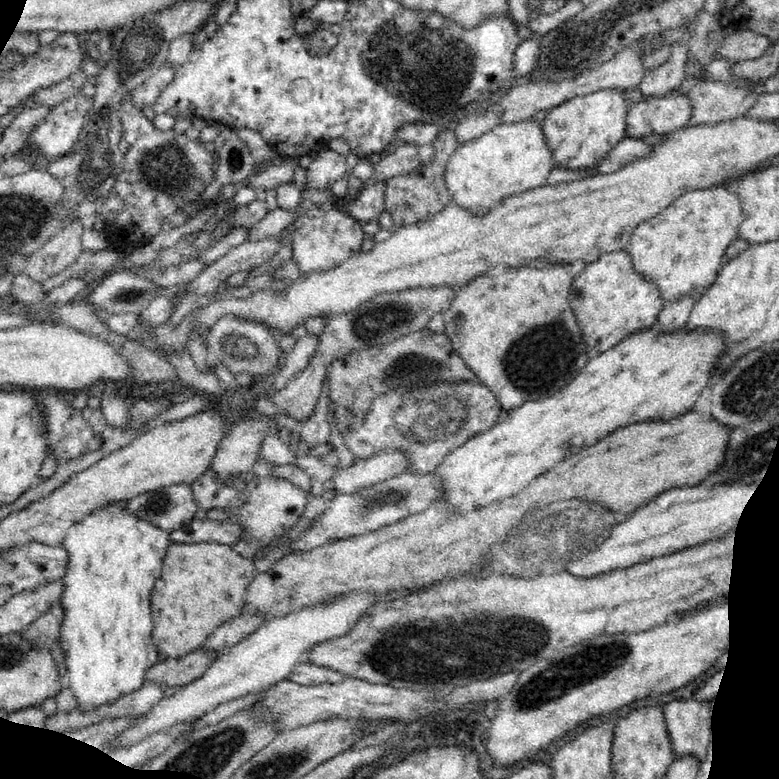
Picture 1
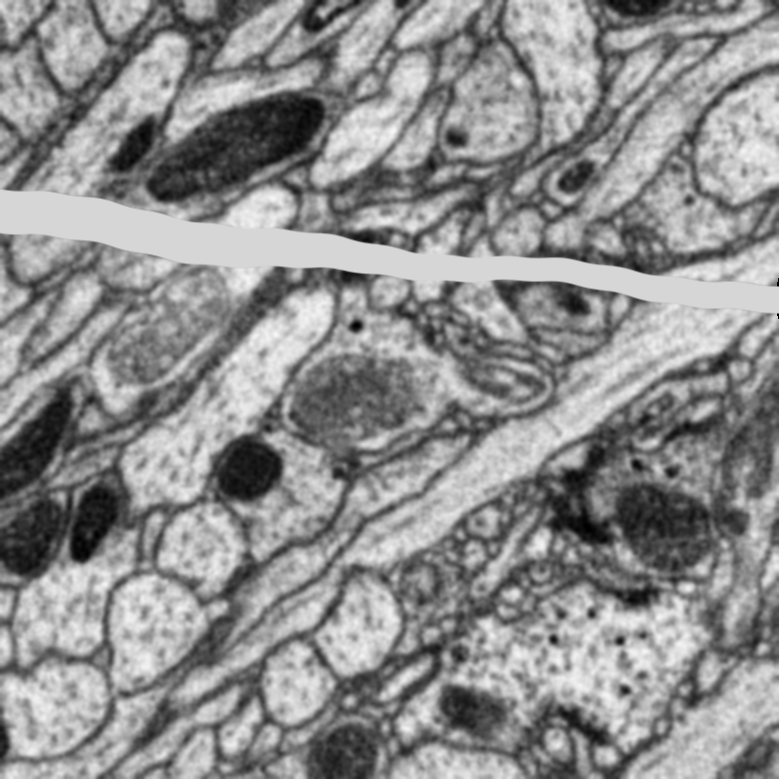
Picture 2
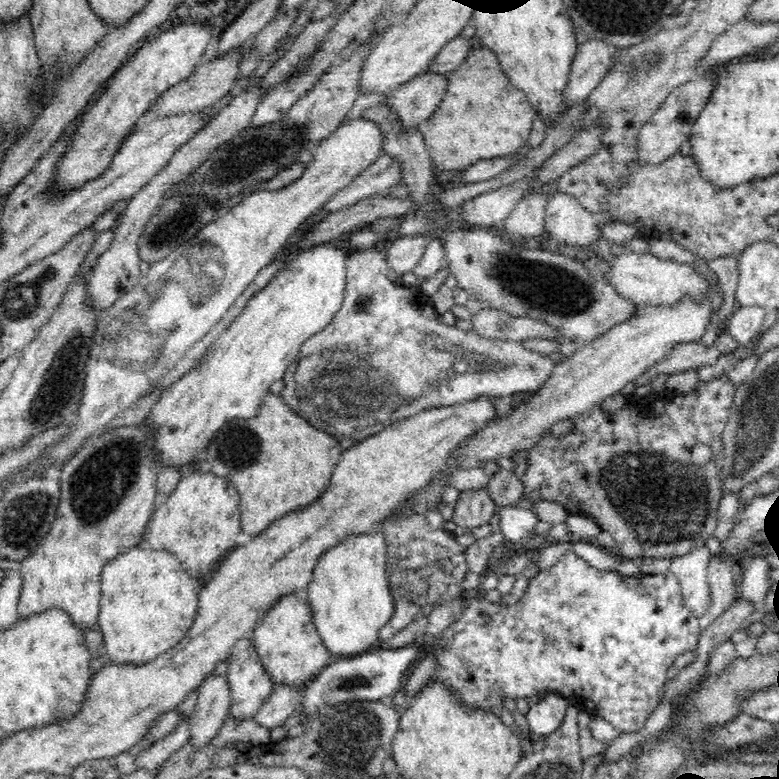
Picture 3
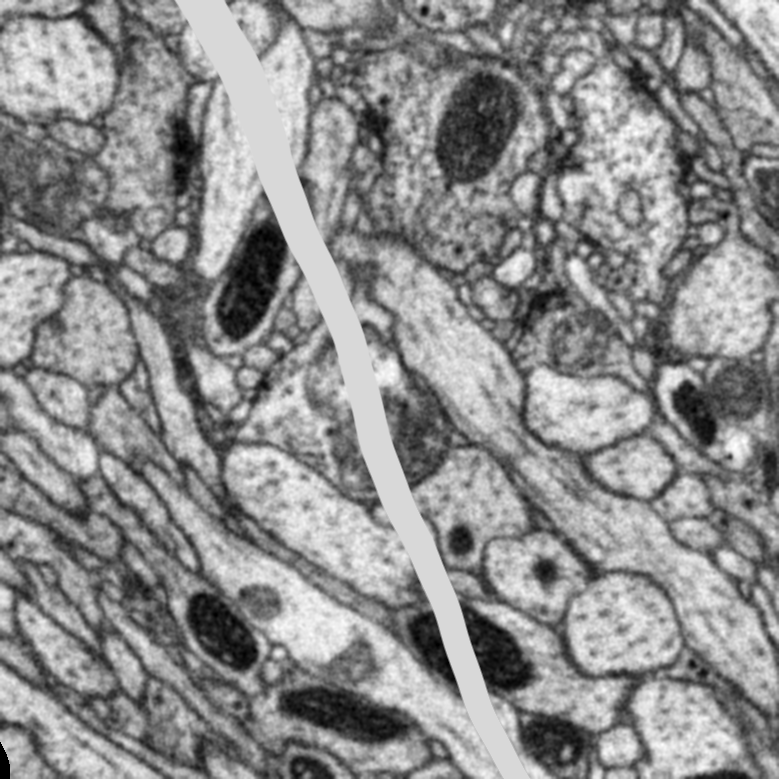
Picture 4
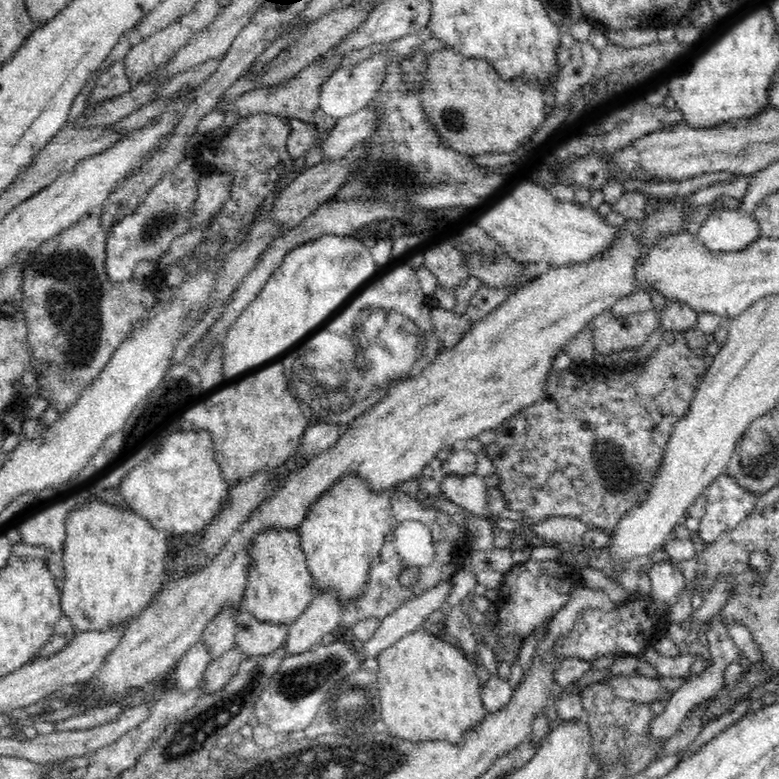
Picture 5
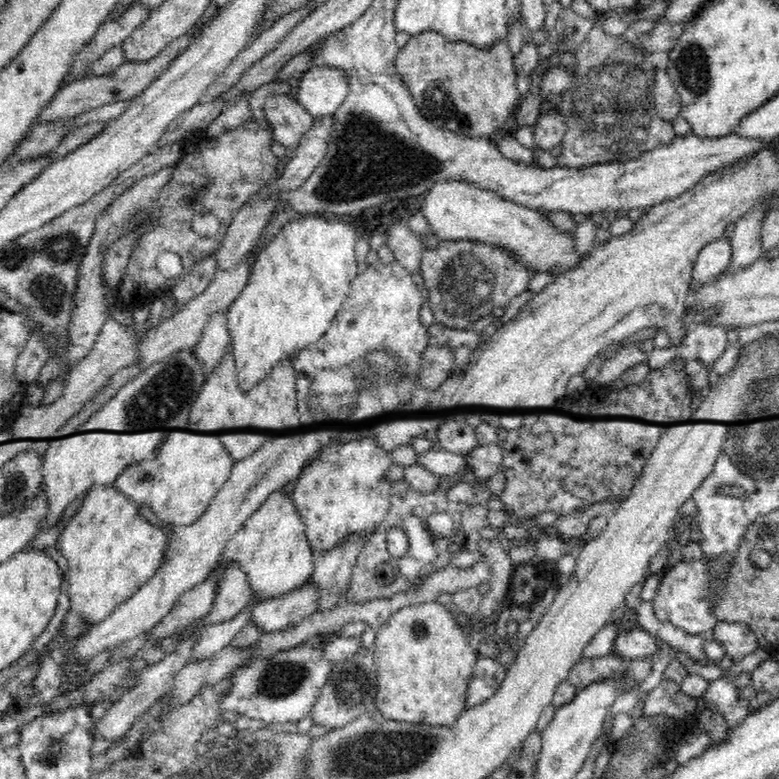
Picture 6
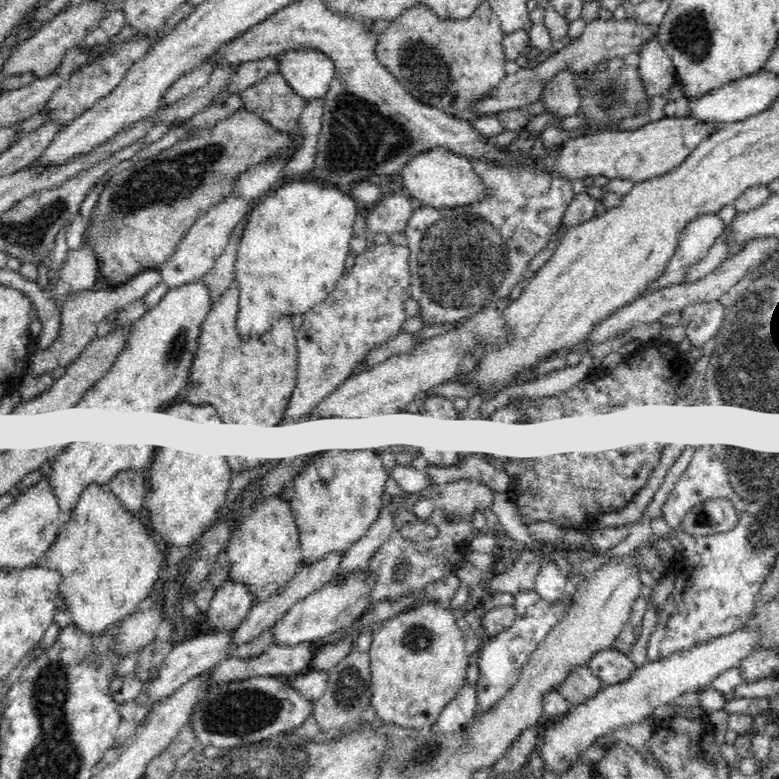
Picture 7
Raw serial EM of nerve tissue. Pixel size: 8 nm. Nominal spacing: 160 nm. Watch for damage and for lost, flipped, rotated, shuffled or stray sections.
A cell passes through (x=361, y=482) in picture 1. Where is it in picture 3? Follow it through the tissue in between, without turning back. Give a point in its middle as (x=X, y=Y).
(x=405, y=254)

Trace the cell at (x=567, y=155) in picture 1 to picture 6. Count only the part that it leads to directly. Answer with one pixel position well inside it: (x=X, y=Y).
(x=273, y=547)

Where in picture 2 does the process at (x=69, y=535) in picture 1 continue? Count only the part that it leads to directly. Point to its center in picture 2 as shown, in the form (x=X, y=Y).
(x=546, y=22)

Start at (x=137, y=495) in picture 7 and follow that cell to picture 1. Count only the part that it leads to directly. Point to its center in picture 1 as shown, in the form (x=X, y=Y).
(x=610, y=300)

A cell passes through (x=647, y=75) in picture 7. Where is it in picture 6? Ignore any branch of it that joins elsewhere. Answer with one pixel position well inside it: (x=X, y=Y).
(x=668, y=105)

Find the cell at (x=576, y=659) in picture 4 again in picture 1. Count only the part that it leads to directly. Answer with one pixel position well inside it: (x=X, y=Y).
(x=679, y=250)

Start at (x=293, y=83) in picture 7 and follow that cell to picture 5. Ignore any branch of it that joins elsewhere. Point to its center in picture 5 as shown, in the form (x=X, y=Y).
(x=352, y=88)

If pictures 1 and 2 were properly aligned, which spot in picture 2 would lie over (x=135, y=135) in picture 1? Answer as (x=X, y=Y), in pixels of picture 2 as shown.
(x=714, y=561)

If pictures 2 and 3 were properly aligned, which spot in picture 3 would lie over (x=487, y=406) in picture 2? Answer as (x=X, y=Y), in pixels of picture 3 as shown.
(x=489, y=390)

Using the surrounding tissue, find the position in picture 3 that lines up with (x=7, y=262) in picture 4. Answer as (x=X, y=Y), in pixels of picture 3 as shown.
(x=551, y=28)

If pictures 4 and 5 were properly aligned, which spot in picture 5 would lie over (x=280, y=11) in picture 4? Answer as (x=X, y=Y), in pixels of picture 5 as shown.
(x=763, y=283)

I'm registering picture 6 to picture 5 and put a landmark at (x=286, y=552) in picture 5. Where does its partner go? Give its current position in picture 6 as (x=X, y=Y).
(x=291, y=546)

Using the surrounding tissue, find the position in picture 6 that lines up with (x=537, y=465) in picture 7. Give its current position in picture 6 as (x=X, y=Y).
(x=537, y=435)

